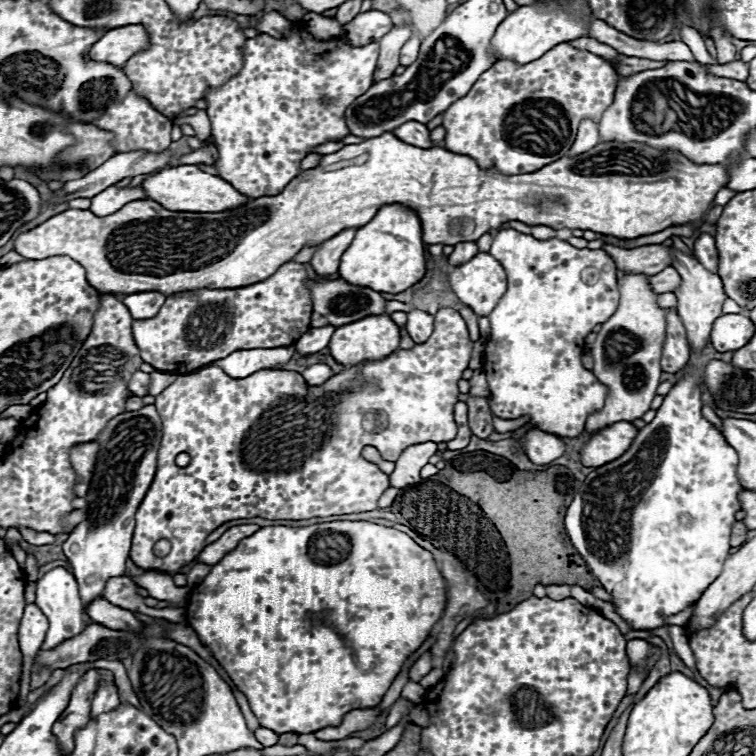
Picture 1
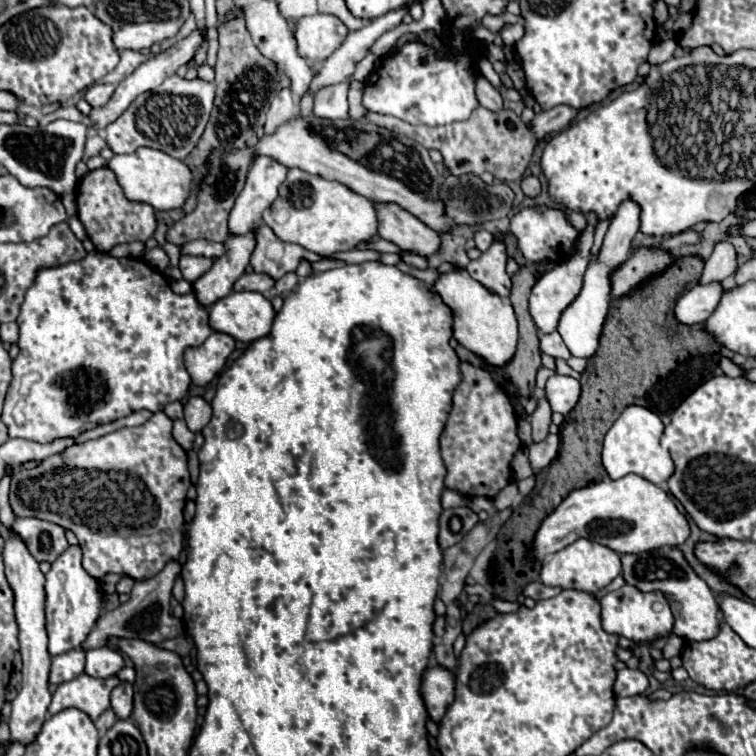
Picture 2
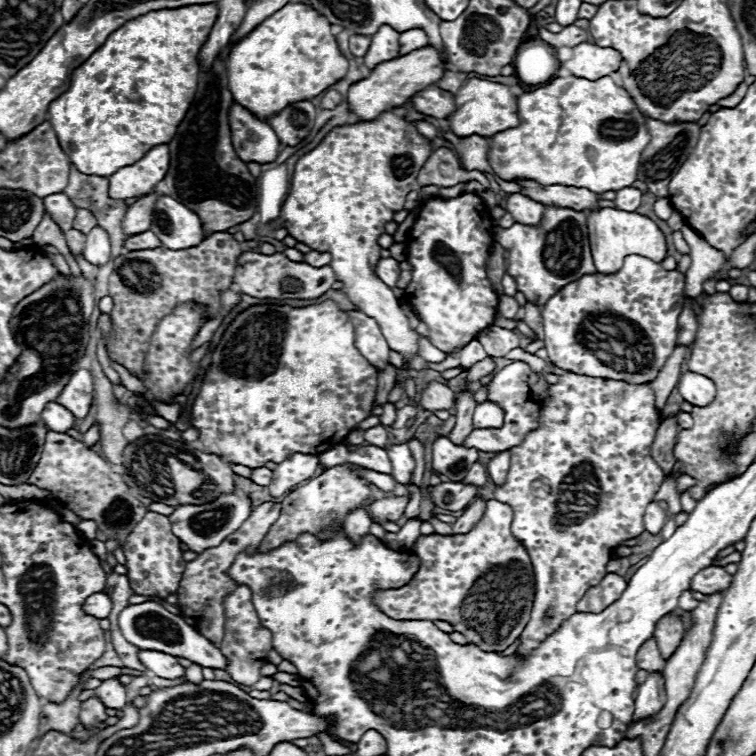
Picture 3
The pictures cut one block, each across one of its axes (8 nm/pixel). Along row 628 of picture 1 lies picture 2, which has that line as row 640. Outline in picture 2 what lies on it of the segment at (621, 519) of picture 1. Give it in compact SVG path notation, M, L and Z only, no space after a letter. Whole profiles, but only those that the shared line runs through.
M624 584L622 588L608 592L602 600L602 628L610 634L624 636L636 644L646 644L656 640L658 636L672 634L674 616L670 612L668 600L660 592L640 592L634 586Z

